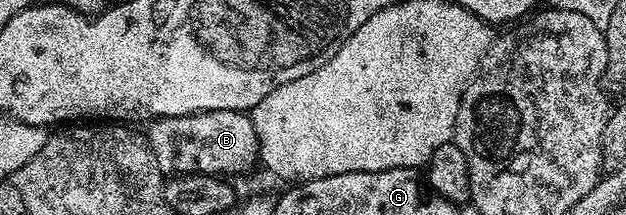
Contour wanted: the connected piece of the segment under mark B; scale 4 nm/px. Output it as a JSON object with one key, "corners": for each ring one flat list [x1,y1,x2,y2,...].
{"corners":[[209,110,171,118,155,118,145,131,152,156,163,175,246,174,260,162,258,137,249,113,240,110]]}

